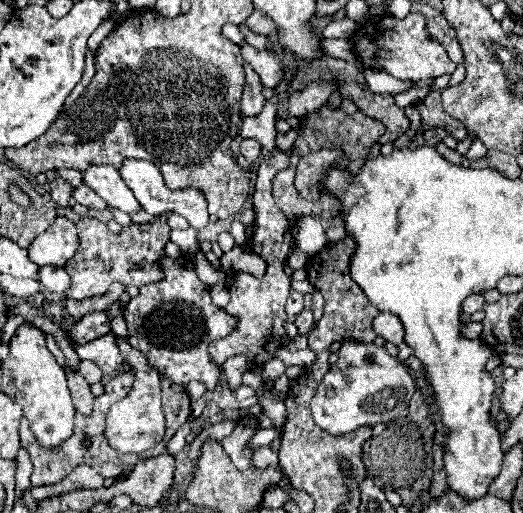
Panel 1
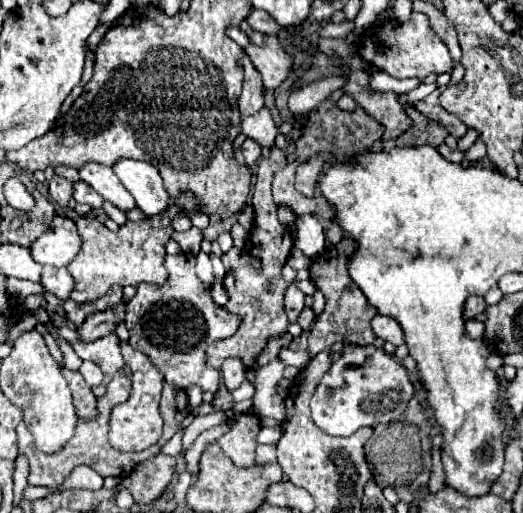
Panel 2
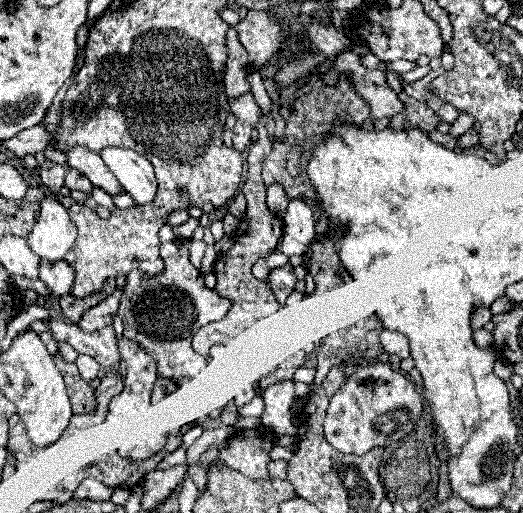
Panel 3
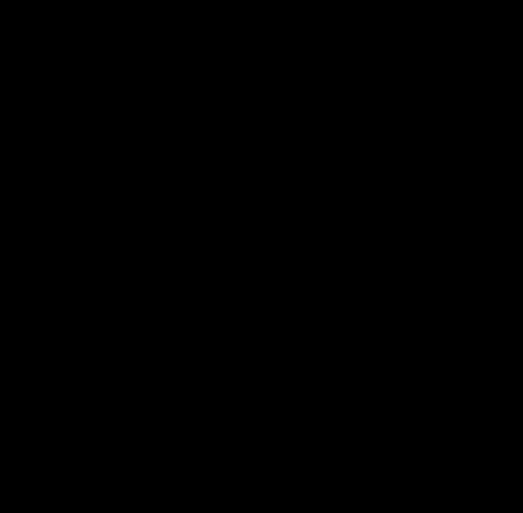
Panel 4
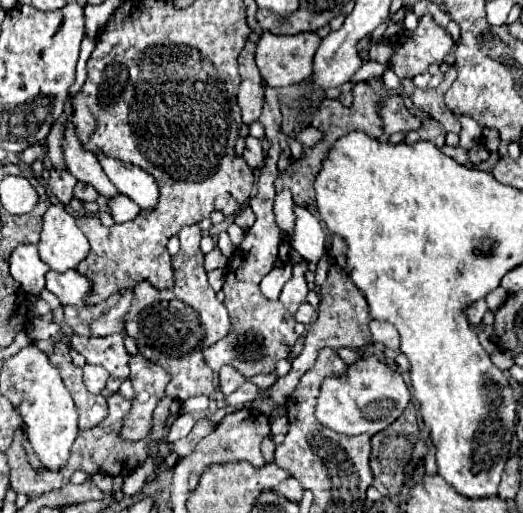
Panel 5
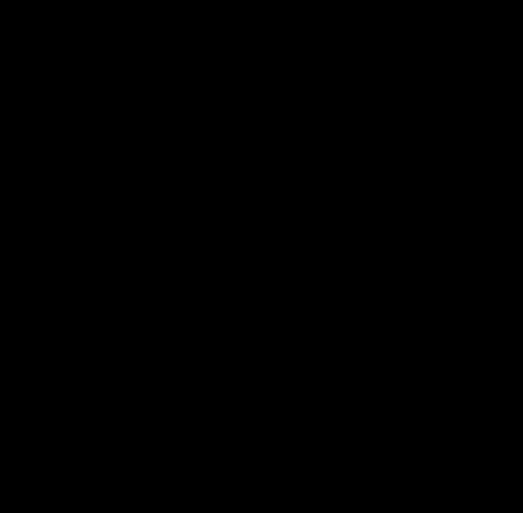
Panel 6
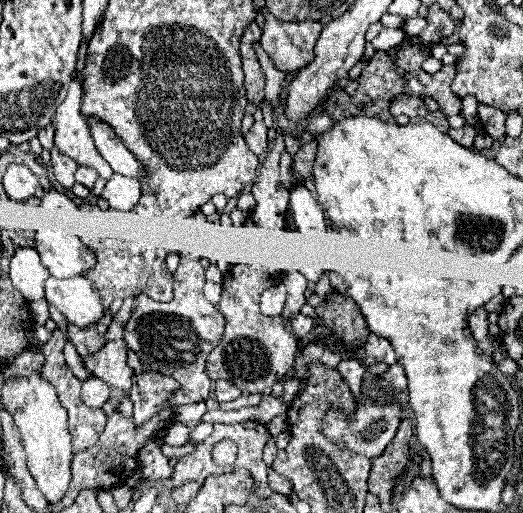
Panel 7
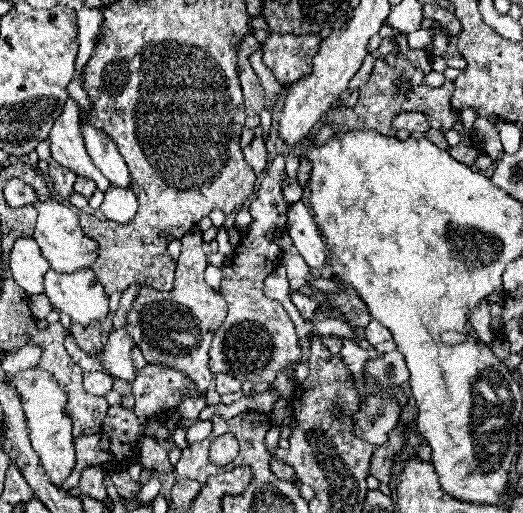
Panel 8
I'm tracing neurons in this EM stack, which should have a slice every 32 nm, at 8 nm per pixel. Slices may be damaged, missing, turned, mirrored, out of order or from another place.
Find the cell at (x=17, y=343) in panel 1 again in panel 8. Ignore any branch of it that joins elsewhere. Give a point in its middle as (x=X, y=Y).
(x=51, y=429)

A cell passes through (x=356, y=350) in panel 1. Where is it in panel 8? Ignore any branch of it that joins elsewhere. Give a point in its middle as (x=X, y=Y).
(x=373, y=423)

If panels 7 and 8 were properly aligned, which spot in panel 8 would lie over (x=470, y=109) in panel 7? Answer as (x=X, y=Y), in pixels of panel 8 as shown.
(x=468, y=125)

